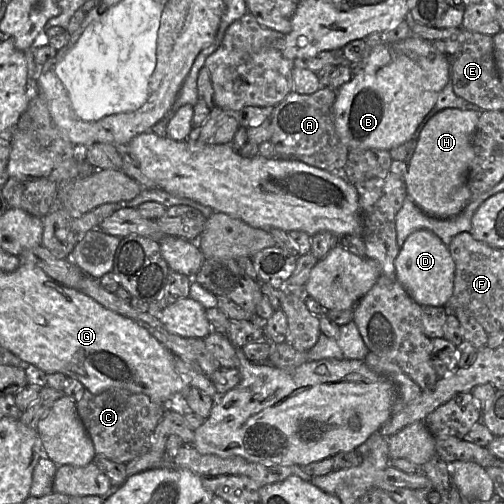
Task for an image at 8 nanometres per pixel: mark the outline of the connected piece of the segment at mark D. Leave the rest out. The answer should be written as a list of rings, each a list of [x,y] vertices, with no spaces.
[[[421,229],[410,234],[395,260],[396,278],[420,306],[445,307],[453,294],[455,264],[448,246],[433,232]]]

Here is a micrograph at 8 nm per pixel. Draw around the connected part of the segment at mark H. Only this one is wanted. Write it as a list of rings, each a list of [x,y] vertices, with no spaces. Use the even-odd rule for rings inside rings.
[[[445,108],[422,129],[403,177],[408,197],[427,215],[438,219],[458,216],[471,201],[467,178],[473,161],[472,137],[480,112]]]

